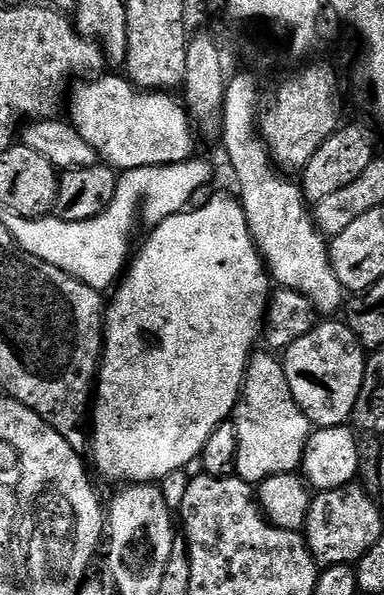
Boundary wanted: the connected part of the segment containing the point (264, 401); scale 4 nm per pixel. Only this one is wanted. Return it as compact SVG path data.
M252 353L251 357L247 359L247 376L243 379L243 392L239 396L239 403L235 405L233 415L235 431L237 432L235 474L241 481L250 484L264 482L269 476L296 473L303 466L303 456L307 453L313 431L312 422L295 402L282 361L274 353L259 353Z

